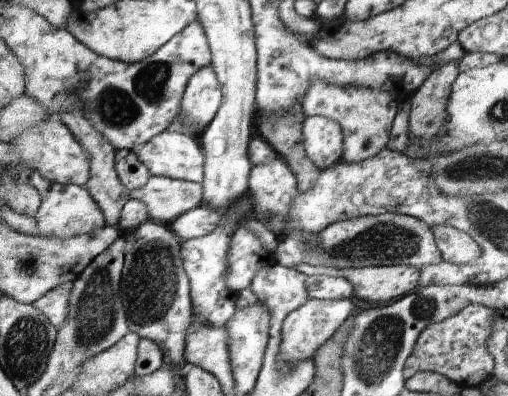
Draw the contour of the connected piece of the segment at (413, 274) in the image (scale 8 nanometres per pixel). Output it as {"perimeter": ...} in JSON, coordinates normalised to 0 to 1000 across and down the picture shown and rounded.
{"perimeter":[[[573,667],[557,672],[577,677],[577,682],[585,682],[604,697],[646,694],[675,699],[691,715],[695,747],[719,758],[719,763],[730,763],[734,770],[742,768],[742,763],[770,763],[781,758],[799,742],[817,737],[817,732],[829,722],[825,717],[829,679],[809,669],[746,669],[705,679],[612,672],[610,667]]]}

